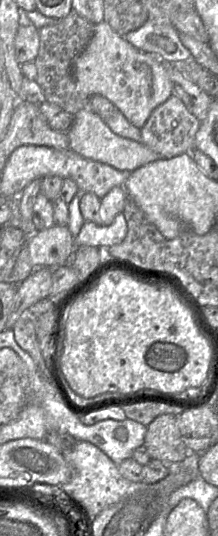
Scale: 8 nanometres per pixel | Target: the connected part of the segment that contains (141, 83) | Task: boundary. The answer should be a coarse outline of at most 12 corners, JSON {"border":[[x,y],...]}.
{"border":[[102,21],[75,59],[80,92],[141,129],[172,96],[169,66]]}

